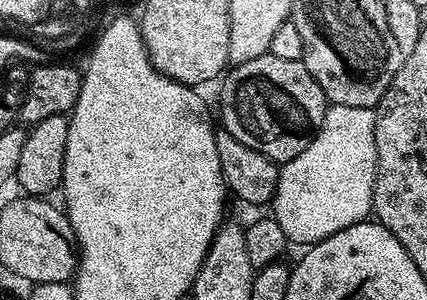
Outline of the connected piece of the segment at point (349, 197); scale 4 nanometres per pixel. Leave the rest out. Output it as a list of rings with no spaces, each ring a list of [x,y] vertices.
[[[333,104],[325,111],[324,126],[320,132],[293,160],[280,168],[276,194],[270,205],[278,226],[293,245],[311,246],[327,236],[338,234],[360,221],[367,221],[372,212],[372,191],[376,181],[376,129],[377,113],[370,108]]]

